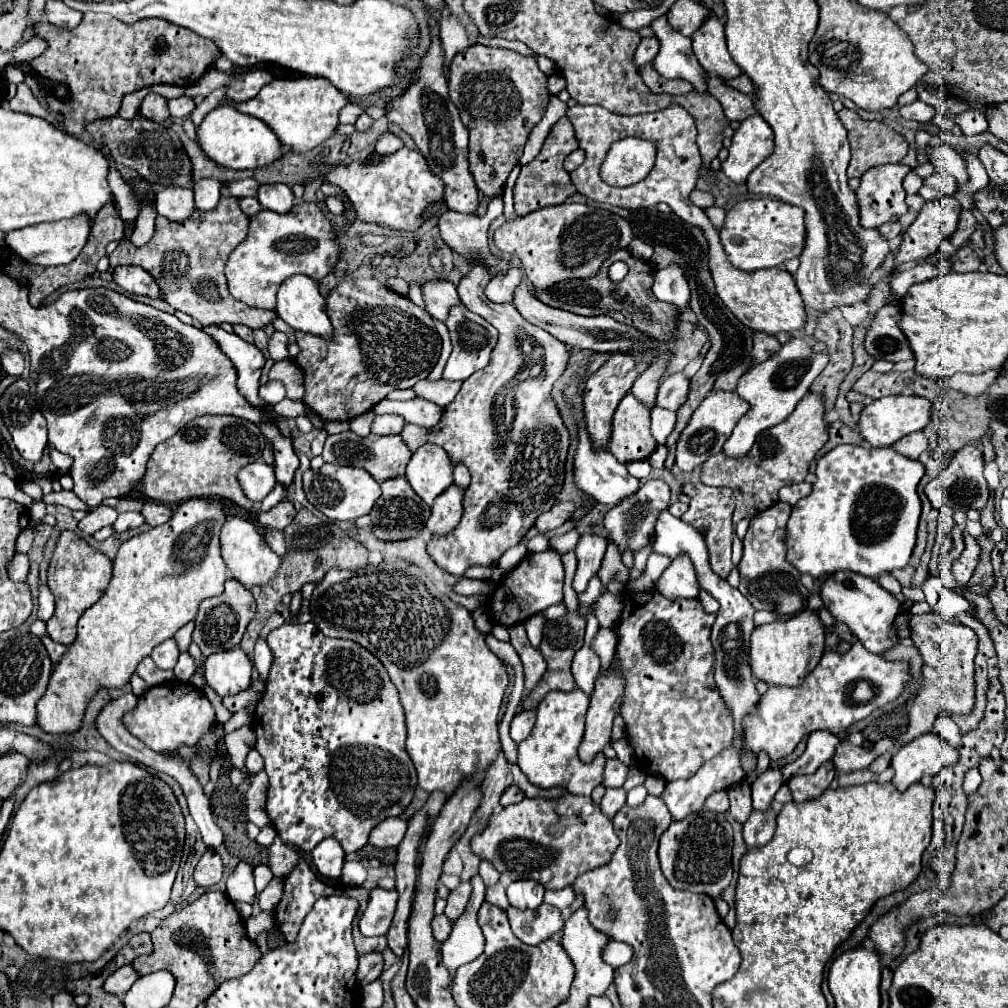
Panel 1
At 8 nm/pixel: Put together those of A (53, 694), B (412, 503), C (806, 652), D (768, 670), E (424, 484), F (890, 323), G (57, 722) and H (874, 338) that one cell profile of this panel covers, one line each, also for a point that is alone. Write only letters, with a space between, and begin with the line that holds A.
A G
B
C D
E
F H

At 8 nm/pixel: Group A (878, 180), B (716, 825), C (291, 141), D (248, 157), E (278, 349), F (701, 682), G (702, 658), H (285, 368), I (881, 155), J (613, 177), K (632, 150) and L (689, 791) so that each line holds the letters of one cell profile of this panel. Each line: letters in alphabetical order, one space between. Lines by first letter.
A
B
C
D
E
F G
H
I
J K
L

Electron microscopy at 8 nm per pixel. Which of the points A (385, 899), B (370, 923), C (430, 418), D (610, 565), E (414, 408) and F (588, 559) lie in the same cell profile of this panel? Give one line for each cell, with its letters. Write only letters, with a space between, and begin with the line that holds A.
A B
C E
D
F

